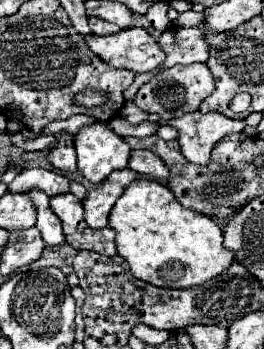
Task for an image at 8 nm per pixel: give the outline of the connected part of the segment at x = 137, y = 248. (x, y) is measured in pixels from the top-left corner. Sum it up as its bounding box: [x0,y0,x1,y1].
[108,178,234,288]

